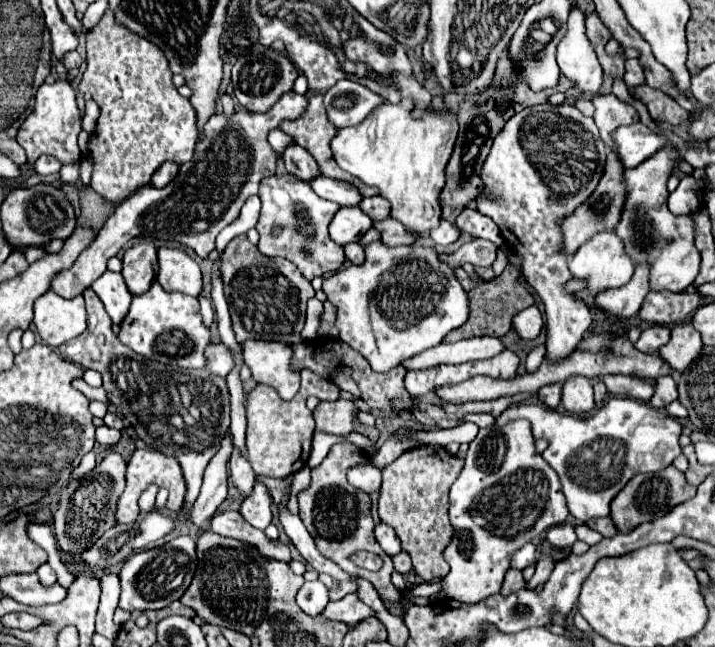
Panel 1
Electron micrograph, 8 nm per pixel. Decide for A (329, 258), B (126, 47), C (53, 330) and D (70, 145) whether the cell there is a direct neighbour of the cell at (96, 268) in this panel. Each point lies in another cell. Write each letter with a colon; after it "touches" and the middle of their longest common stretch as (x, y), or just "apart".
A: touches (261, 181)
B: touches (192, 155)
C: touches (63, 296)
D: apart

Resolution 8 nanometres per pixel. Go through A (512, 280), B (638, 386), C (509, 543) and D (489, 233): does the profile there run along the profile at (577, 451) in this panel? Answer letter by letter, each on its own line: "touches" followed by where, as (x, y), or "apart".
A: apart
B: touches (629, 397)
C: touches (559, 482)
D: apart

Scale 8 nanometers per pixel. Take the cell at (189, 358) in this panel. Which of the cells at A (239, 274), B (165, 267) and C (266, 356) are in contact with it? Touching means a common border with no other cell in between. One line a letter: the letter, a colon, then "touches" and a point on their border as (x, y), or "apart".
A: apart
B: touches (174, 291)
C: apart

